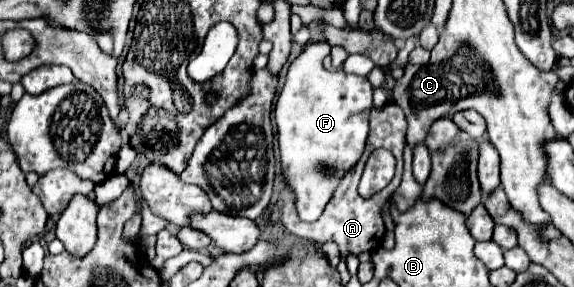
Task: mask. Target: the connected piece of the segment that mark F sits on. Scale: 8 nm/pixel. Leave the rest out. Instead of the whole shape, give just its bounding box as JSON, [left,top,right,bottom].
[274,41,372,221]

